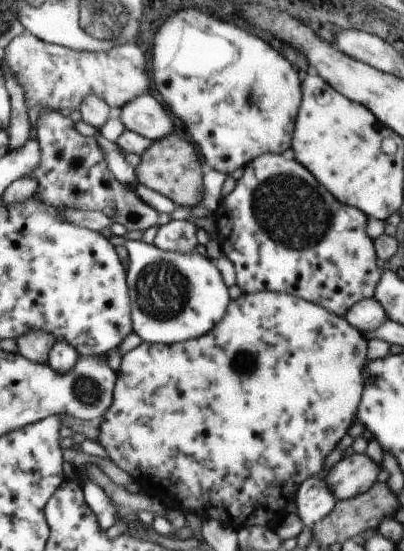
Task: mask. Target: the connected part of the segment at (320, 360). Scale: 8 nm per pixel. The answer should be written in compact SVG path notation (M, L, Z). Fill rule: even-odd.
M265 291L244 293L227 309L220 328L208 332L208 336L187 342L164 345L142 342L121 358L121 366L115 384L114 403L106 415L98 420L100 426L99 443L106 449L110 459L134 480L149 483L164 494L170 494L178 500L184 513L193 513L202 520L217 519L230 524L236 531L253 525L267 527L272 516L284 514L284 508L297 498L300 484L310 476L316 476L322 470L324 458L344 439L354 416L358 417L358 408L363 397L364 368L366 368L366 340L360 331L334 313L327 312L322 305L316 305L302 297L286 296L286 293ZM268 506L274 506L274 512Z

